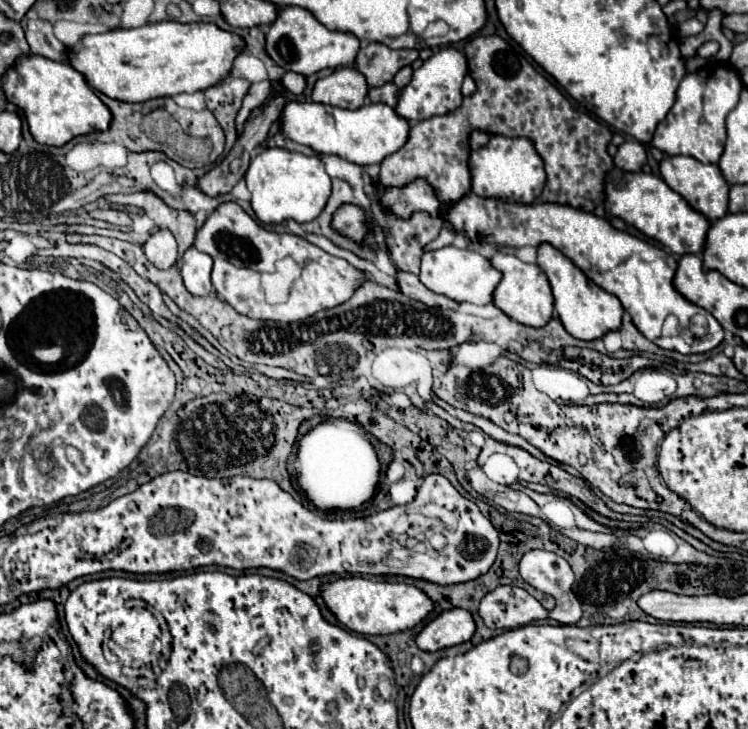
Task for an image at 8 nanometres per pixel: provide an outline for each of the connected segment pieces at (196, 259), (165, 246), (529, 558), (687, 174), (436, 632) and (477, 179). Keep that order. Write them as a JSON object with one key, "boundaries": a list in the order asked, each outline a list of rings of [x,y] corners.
{"boundaries":[[[[189,247],[181,259],[181,275],[189,293],[209,295],[211,293],[211,267],[213,259],[207,253]]],[[[159,229],[155,231],[143,245],[143,251],[147,259],[159,267],[159,269],[169,269],[177,261],[177,241],[171,231]]],[[[531,549],[529,553],[525,553],[519,561],[519,573],[523,577],[523,581],[527,581],[529,585],[533,585],[535,589],[543,591],[543,593],[549,593],[555,597],[557,601],[557,609],[559,611],[553,611],[553,615],[547,615],[543,619],[553,619],[561,625],[575,625],[579,619],[581,619],[581,603],[577,601],[577,597],[573,595],[573,571],[569,567],[569,563],[565,559],[561,559],[559,555],[555,553],[549,553],[549,551],[541,551],[541,549]]],[[[685,155],[665,157],[661,163],[661,177],[673,191],[683,195],[687,199],[687,203],[695,211],[703,213],[709,221],[717,221],[727,215],[727,211],[729,211],[729,183],[725,181],[721,169],[717,165],[711,165],[711,163],[705,165],[693,157],[685,157]]],[[[465,609],[443,611],[425,625],[425,629],[417,635],[415,643],[421,651],[439,651],[445,647],[453,647],[465,643],[475,633],[475,621]]],[[[491,135],[489,143],[471,153],[469,159],[471,169],[471,191],[481,197],[501,197],[519,203],[533,203],[539,199],[547,173],[541,155],[537,153],[533,141],[527,137],[505,137]]]]}

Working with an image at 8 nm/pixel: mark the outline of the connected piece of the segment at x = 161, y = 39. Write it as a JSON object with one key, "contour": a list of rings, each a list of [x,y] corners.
{"contour":[[[161,21],[137,29],[115,29],[99,35],[85,35],[69,49],[69,63],[81,71],[87,83],[119,101],[147,101],[153,97],[173,97],[177,93],[205,91],[223,81],[245,41],[215,23]]]}

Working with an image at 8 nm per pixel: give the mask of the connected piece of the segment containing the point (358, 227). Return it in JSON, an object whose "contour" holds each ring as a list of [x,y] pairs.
{"contour":[[[341,205],[333,217],[333,227],[343,235],[363,241],[365,237],[365,213],[355,205]]]}

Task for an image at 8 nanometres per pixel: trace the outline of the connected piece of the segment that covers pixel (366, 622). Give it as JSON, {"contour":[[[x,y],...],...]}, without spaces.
{"contour":[[[345,577],[333,583],[325,583],[321,587],[321,595],[327,607],[347,629],[363,635],[391,635],[405,629],[413,629],[435,609],[435,601],[429,599],[415,585],[369,581],[365,577]]]}

